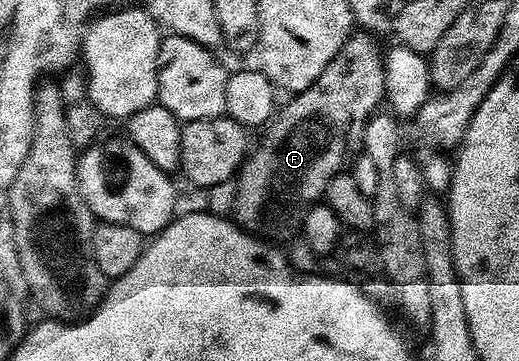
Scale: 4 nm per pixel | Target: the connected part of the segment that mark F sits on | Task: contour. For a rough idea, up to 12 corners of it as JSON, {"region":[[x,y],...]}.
{"region":[[352,34],[291,95],[236,177],[233,219],[303,231],[362,152],[386,95],[373,35]]}

